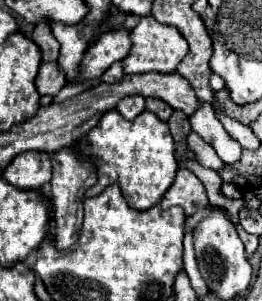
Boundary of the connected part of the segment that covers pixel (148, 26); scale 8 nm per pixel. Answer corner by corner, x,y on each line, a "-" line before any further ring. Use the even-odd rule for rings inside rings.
152,16
140,18
138,26
132,28
130,38
132,38
132,50
130,50
130,54
122,62
126,74
146,74
146,72
170,74
170,72
176,70
176,66
180,64
180,60
188,52
188,42
180,36
180,32
176,28
172,28
172,26
160,24

